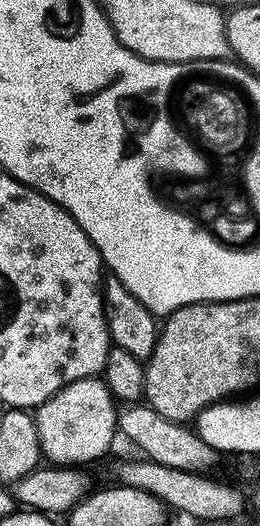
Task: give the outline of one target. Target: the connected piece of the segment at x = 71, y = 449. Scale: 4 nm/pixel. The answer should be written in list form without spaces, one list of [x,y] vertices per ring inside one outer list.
[[[104,379],[77,380],[73,384],[61,388],[35,412],[37,433],[44,459],[57,466],[87,466],[91,460],[99,459],[112,446],[113,439],[118,439],[118,409],[118,405],[109,392],[109,387],[106,386]]]

